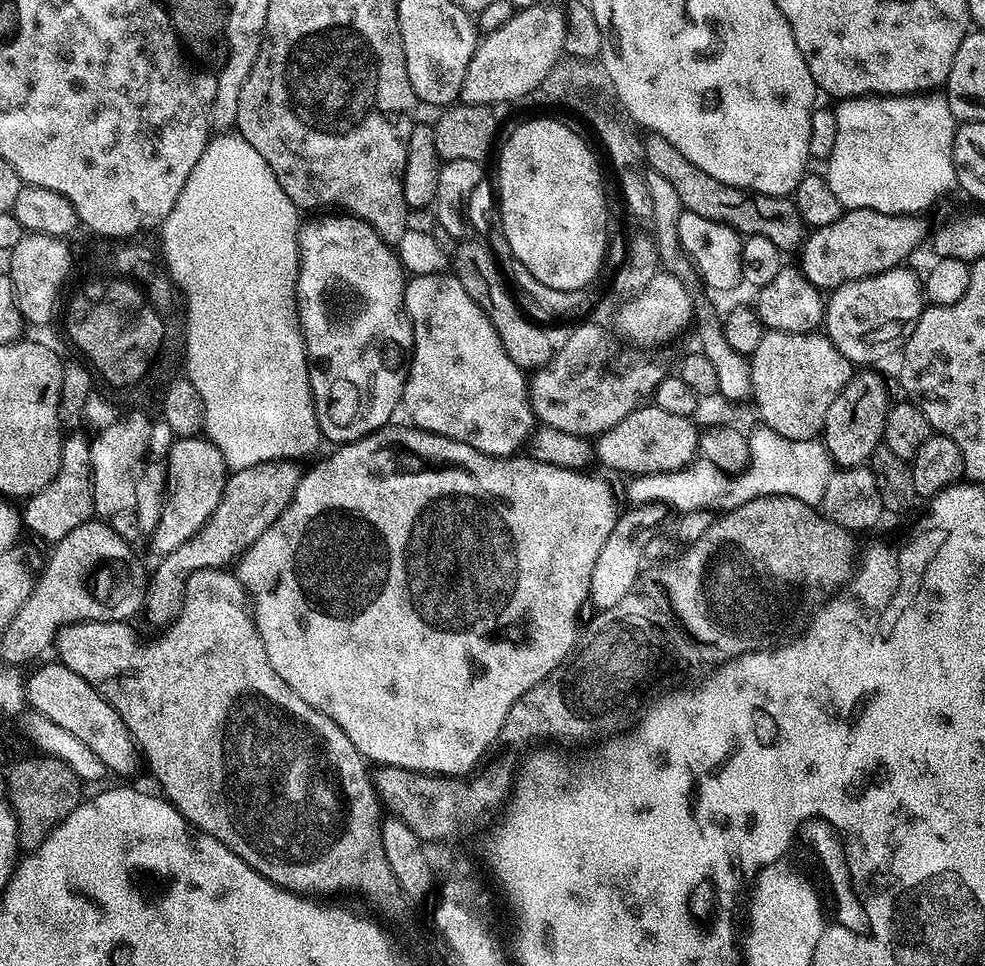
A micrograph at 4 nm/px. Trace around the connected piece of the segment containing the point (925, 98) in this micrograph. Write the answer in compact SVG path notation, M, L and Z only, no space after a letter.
M936 95L851 96L835 105L838 134L834 150L826 162L826 179L845 210L869 208L895 216L924 214L939 196L957 187L952 147L958 121L950 110L947 95Z

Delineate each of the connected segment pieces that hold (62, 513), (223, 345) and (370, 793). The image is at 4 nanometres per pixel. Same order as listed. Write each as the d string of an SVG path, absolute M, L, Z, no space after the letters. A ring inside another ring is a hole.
M76 430L63 437L64 445L62 446L62 458L60 459L60 465L58 466L58 474L53 480L50 481L49 484L47 484L47 486L45 486L42 490L38 490L38 494L27 497L25 504L28 505L23 505L22 508L23 527L27 529L27 531L29 528L34 535L41 536L42 539L49 540L49 542L55 542L61 540L62 538L66 538L66 534L70 534L70 530L74 530L78 526L82 526L82 522L93 519L94 516L94 486L92 485L92 441L87 435L84 437L82 433L83 431Z
M216 134L209 139L202 158L198 158L198 166L194 166L194 170L190 170L190 178L186 178L186 186L182 186L182 192L184 196L178 197L176 212L170 213L170 219L168 219L168 229L166 230L168 236L168 260L172 260L172 272L176 272L177 282L184 284L186 298L192 299L192 348L188 348L188 353L182 357L182 364L183 367L184 364L188 367L186 378L196 387L204 403L204 432L207 439L211 440L212 445L220 451L224 463L232 470L245 468L246 466L258 466L262 462L270 462L271 460L296 460L301 458L300 456L306 456L314 451L319 444L322 444L322 437L318 426L318 418L316 417L316 407L312 401L312 387L308 381L308 352L304 348L304 336L300 332L300 318L296 315L296 275L300 269L298 233L302 223L301 213L294 206L294 202L290 202L290 198L286 198L286 190L282 190L282 186L278 186L278 178L274 178L270 166L266 166L266 158L262 158L262 154L258 154L258 150L254 150L254 146L250 146L250 142L246 142L246 138L242 138L239 134Z
M222 568L192 572L184 587L180 611L163 629L165 632L153 640L139 640L130 625L131 623L123 620L88 620L85 624L71 624L57 632L54 652L60 655L57 656L59 663L74 670L78 678L86 678L86 682L94 686L99 696L110 706L114 706L122 722L126 722L126 730L130 730L143 763L148 763L149 770L156 775L161 788L159 791L183 814L185 820L193 828L205 832L207 836L218 838L218 842L222 842L231 852L238 854L242 862L249 864L255 872L262 874L277 888L286 888L289 892L297 894L315 894L320 898L328 898L324 896L332 896L335 892L357 892L362 899L369 900L378 911L396 918L403 917L404 897L398 878L390 868L386 852L383 850L382 815L380 816L382 805L373 777L370 775L369 765L354 746L354 742L346 738L346 734L333 720L326 714L314 710L314 706L302 702L302 698L298 698L298 694L294 694L294 690L290 690L290 686L286 686L286 682L282 682L278 674L274 674L274 666L270 666L270 658L266 658L266 646L258 634L255 619L246 603L244 587L235 575Z

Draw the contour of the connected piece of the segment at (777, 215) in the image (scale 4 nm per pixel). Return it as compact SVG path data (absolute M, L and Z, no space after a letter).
M655 134L647 137L648 141L643 141L644 158L647 167L651 171L662 174L670 186L674 186L674 191L678 193L678 202L682 202L685 210L694 214L702 214L702 218L710 218L714 222L729 224L741 237L761 236L770 238L774 246L782 254L795 253L803 245L806 239L806 225L802 214L798 214L795 199L788 196L771 196L761 192L749 192L747 188L738 186L726 186L718 182L706 170L698 170L690 158L685 158L679 150L674 150L666 138Z

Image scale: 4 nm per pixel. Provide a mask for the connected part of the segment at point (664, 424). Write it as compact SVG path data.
M655 406L635 408L631 416L618 422L618 426L600 433L598 438L604 441L604 444L598 439L595 441L595 459L600 459L606 467L613 468L616 472L624 472L629 467L628 476L632 478L678 471L687 467L698 456L700 435L698 428L692 423L689 417L669 414Z

